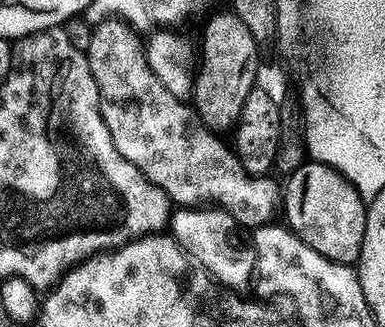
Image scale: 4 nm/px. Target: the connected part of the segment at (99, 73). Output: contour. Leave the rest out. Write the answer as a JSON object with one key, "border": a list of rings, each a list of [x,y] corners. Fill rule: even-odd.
{"border":[[[114,19],[103,21],[94,26],[89,39],[87,62],[89,71],[93,71],[93,79],[99,92],[99,110],[105,119],[105,127],[109,127],[109,135],[113,135],[113,143],[145,179],[149,179],[167,198],[179,207],[193,207],[198,203],[214,203],[233,215],[235,224],[240,227],[248,225],[251,231],[266,225],[281,205],[281,189],[274,185],[267,175],[250,175],[235,156],[232,146],[222,141],[220,134],[208,129],[194,108],[184,98],[173,95],[173,91],[165,91],[161,87],[161,79],[153,75],[149,67],[141,37],[136,30],[124,21]]]}

